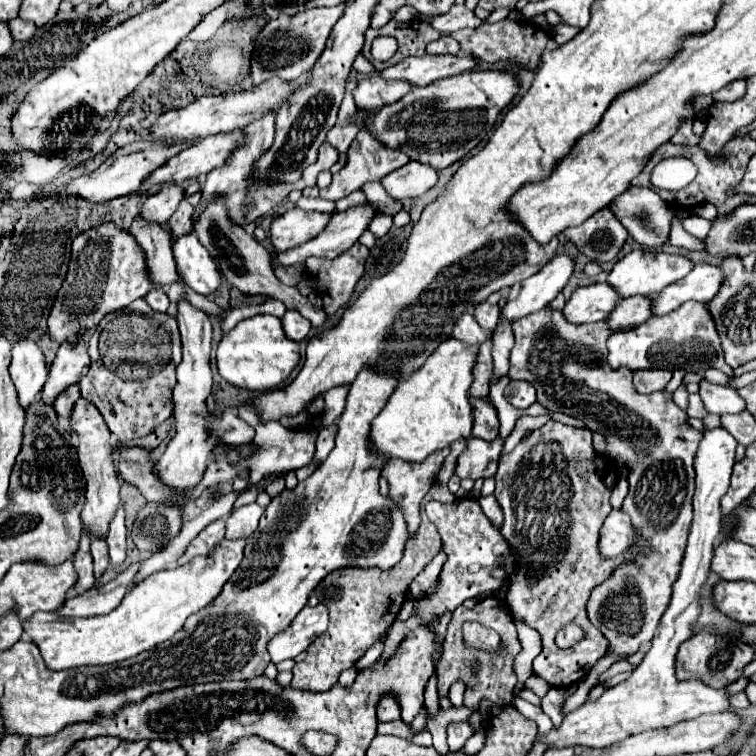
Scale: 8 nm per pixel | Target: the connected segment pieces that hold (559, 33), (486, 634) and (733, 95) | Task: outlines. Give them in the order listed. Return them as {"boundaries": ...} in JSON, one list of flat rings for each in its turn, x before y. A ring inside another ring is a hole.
{"boundaries":[[[560,23,560,25,550,27,550,35,556,39,558,45,568,43,568,41,578,33,578,31,580,31,580,29,576,29,576,27,572,27,572,25,566,25,566,23]],[[477,622,465,623,463,634,465,645,471,649,486,651,486,653,498,653,504,647,502,639,494,630]],[[734,81,734,85,726,85,726,89,720,89,714,93,714,101,738,101,746,95,746,81]]]}

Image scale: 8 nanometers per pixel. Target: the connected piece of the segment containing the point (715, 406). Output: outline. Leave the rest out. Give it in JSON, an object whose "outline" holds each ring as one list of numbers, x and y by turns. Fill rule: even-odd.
{"outline":[[706,379,700,381,700,397,704,401,704,407,708,413,714,415,724,415,724,413,740,413,746,405,744,399,738,395,736,389,732,387,722,387,708,383]]}

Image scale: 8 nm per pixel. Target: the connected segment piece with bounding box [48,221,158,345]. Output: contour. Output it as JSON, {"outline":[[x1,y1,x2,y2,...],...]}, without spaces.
{"outline":[[110,221,98,223,76,235,72,241,68,273,48,315,48,335,58,345,62,345,62,341,78,345,78,341,94,329,104,315,124,309,130,301,144,297,152,289,158,287,150,279,146,253,134,235]]}

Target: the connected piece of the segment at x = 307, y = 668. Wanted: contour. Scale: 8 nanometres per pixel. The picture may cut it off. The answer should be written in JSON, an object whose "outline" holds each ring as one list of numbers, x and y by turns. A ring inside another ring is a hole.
{"outline":[[465,439,458,440,450,445,450,455,446,457,439,471,434,487,422,499,422,505,420,505,422,525,408,539,408,543,404,547,404,557,400,559,400,563,394,569,388,569,388,571,380,571,380,569,338,569,338,571,330,573,322,581,322,585,318,585,318,589,314,593,320,599,320,603,324,603,328,607,330,625,328,625,326,635,322,633,318,639,314,639,310,643,308,657,302,663,294,665,294,669,292,669,292,675,294,675,292,687,294,689,302,689,302,691,328,691,328,689,332,689,336,685,340,673,344,669,354,667,356,661,362,659,364,653,374,643,378,643,386,635,390,625,396,621,396,617,398,617,398,613,400,613,400,609,406,601,410,583,432,561,432,557,442,549,442,541,440,541,440,535,436,531,436,525,430,523,428,517,424,515,424,505,432,499,436,499,436,501,454,501,456,499,448,491,447,483,450,477,454,475,458,455,465,448]]}

